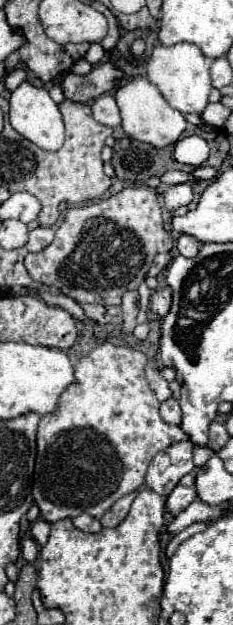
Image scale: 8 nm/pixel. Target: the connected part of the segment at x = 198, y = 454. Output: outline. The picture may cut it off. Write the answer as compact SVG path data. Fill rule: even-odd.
M193 447L193 463L195 463L195 467L201 469L213 453L215 453L215 451L211 451L211 449L207 449L207 447Z

